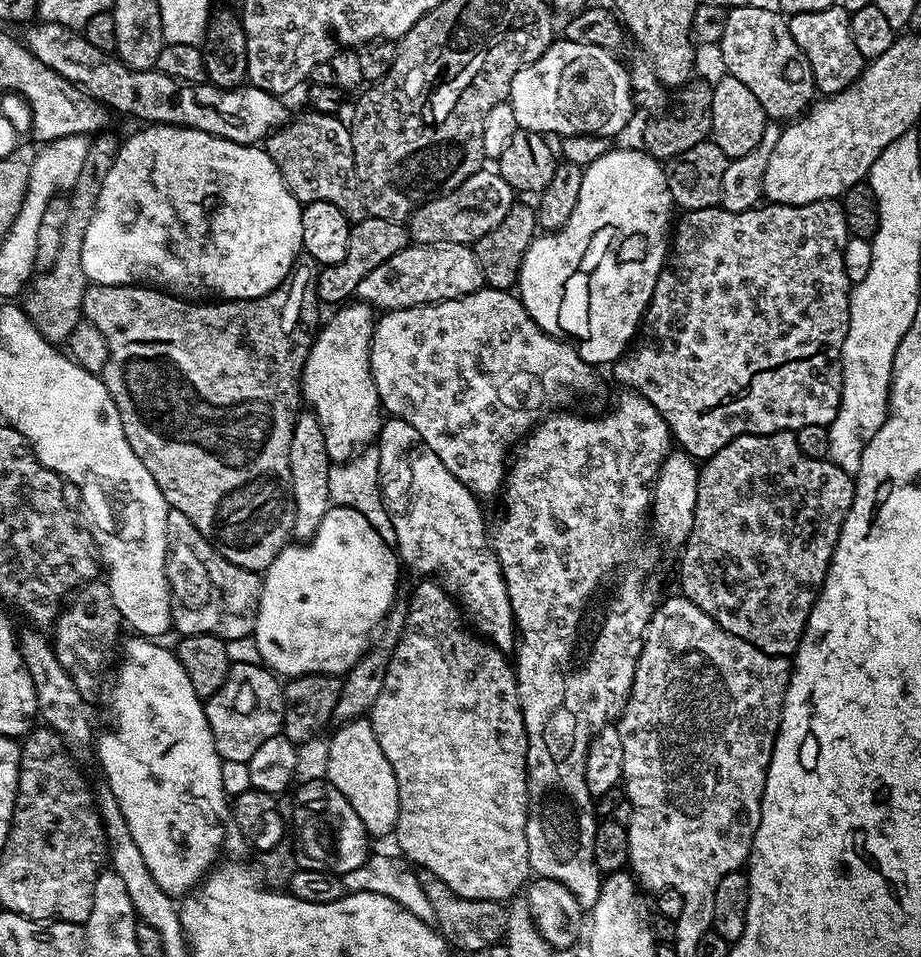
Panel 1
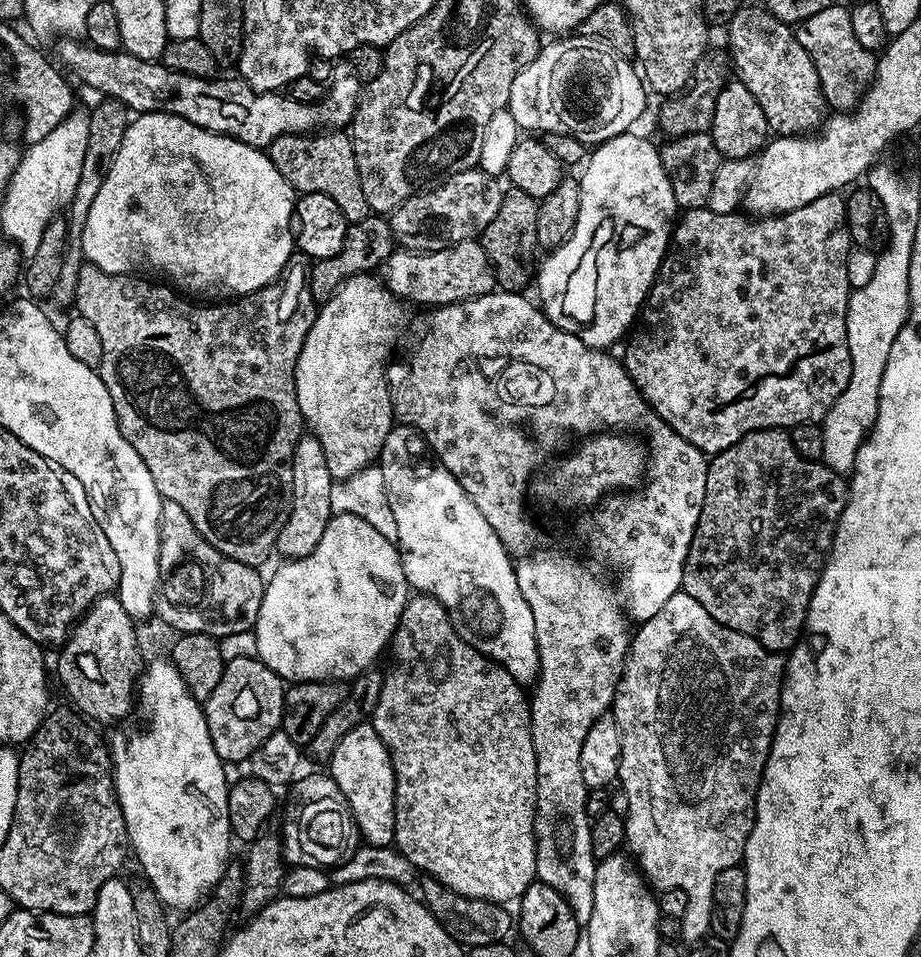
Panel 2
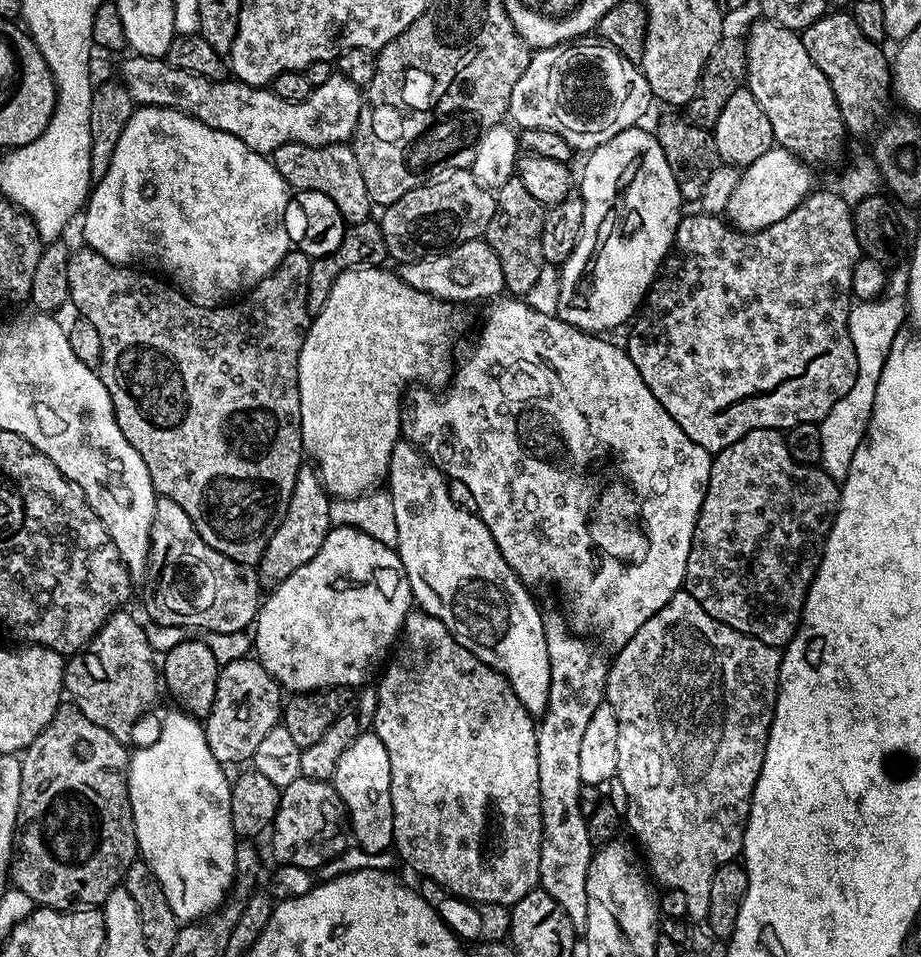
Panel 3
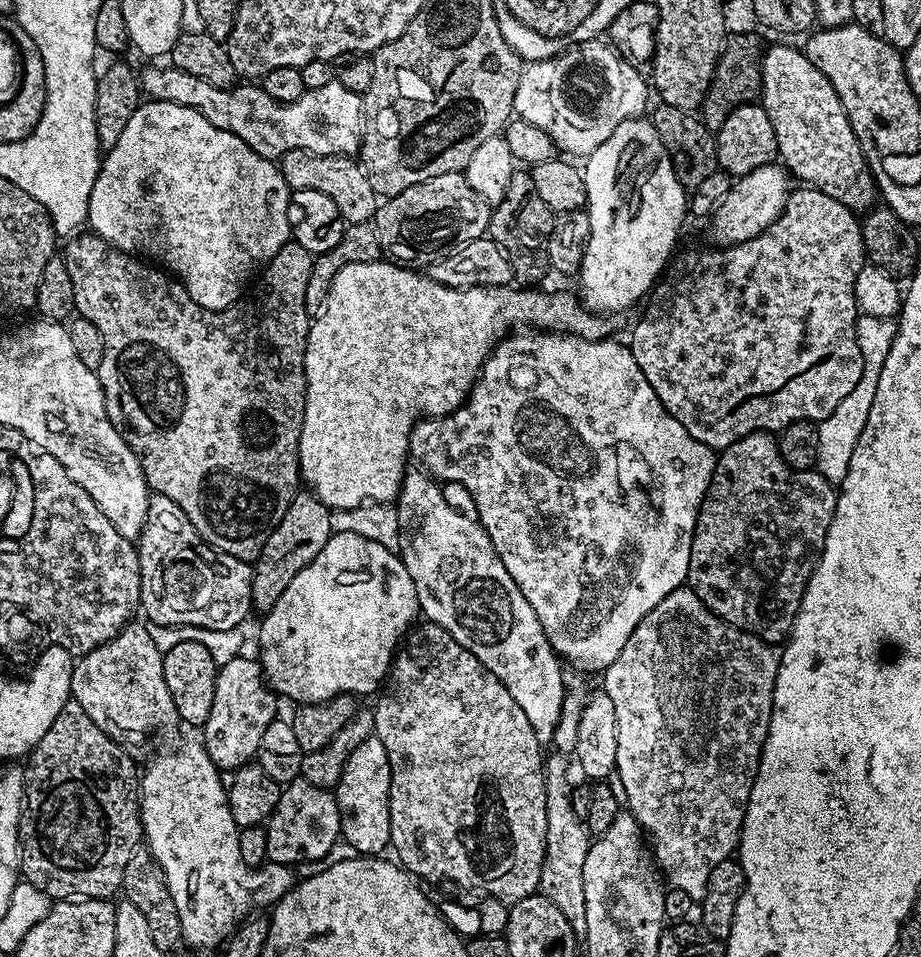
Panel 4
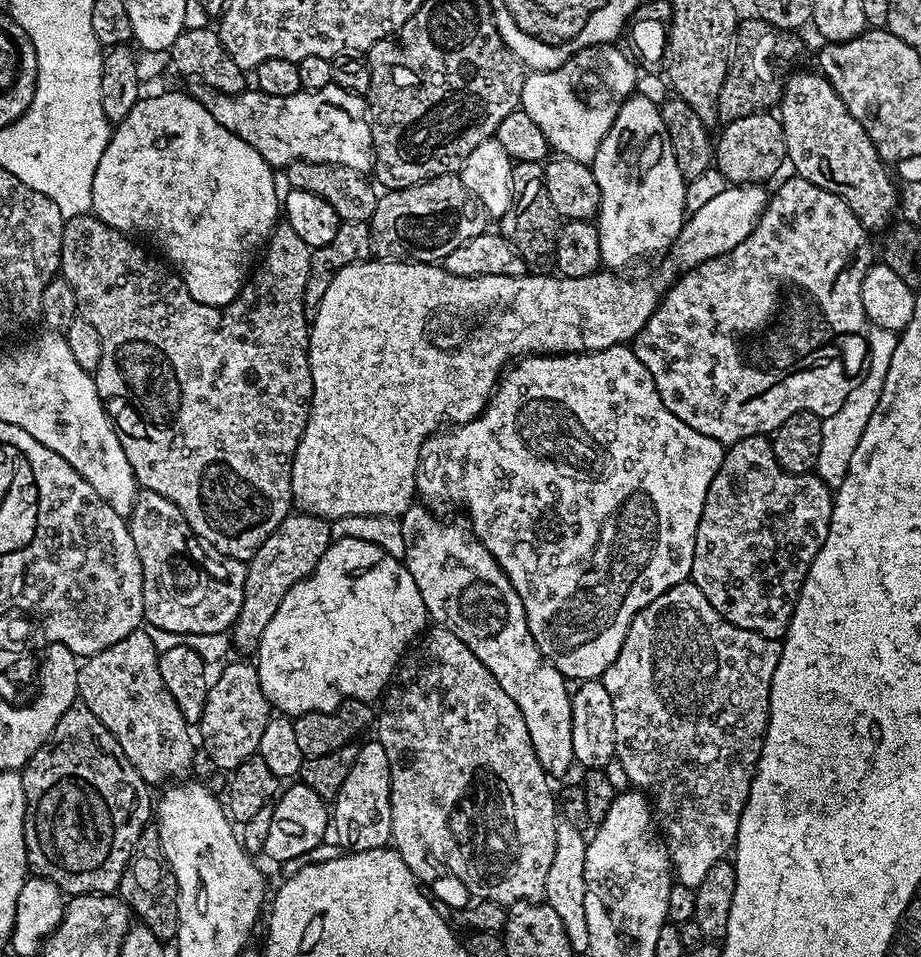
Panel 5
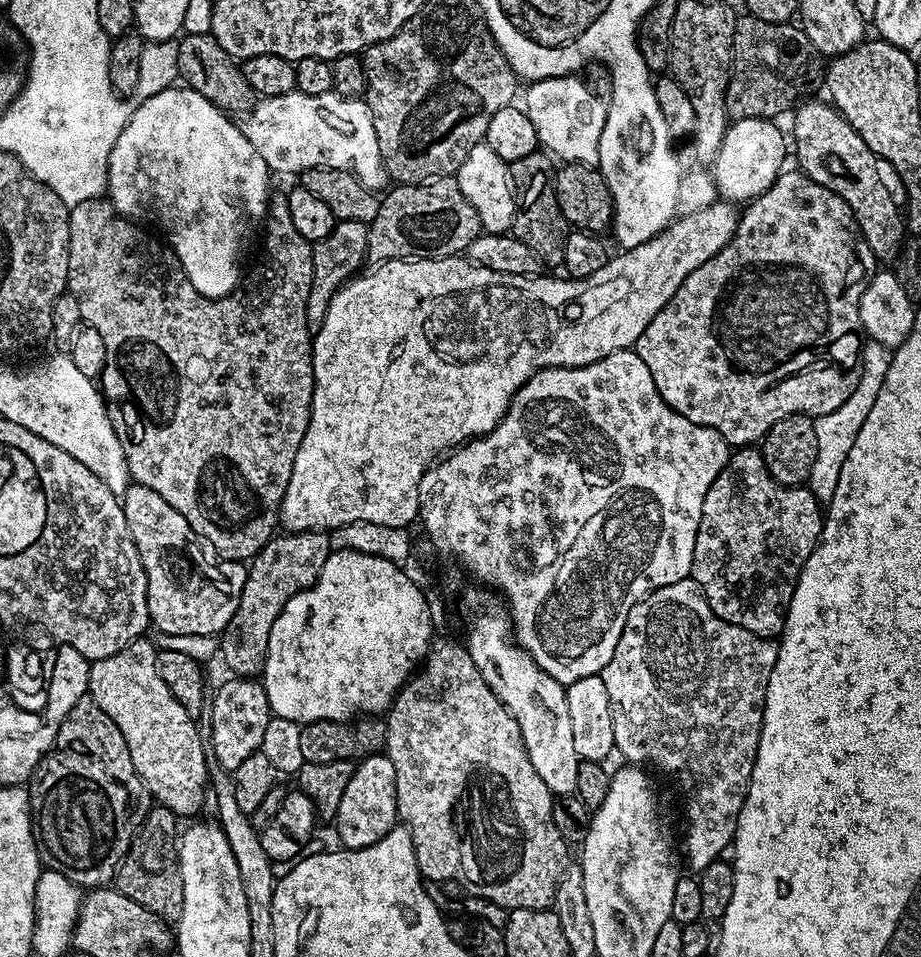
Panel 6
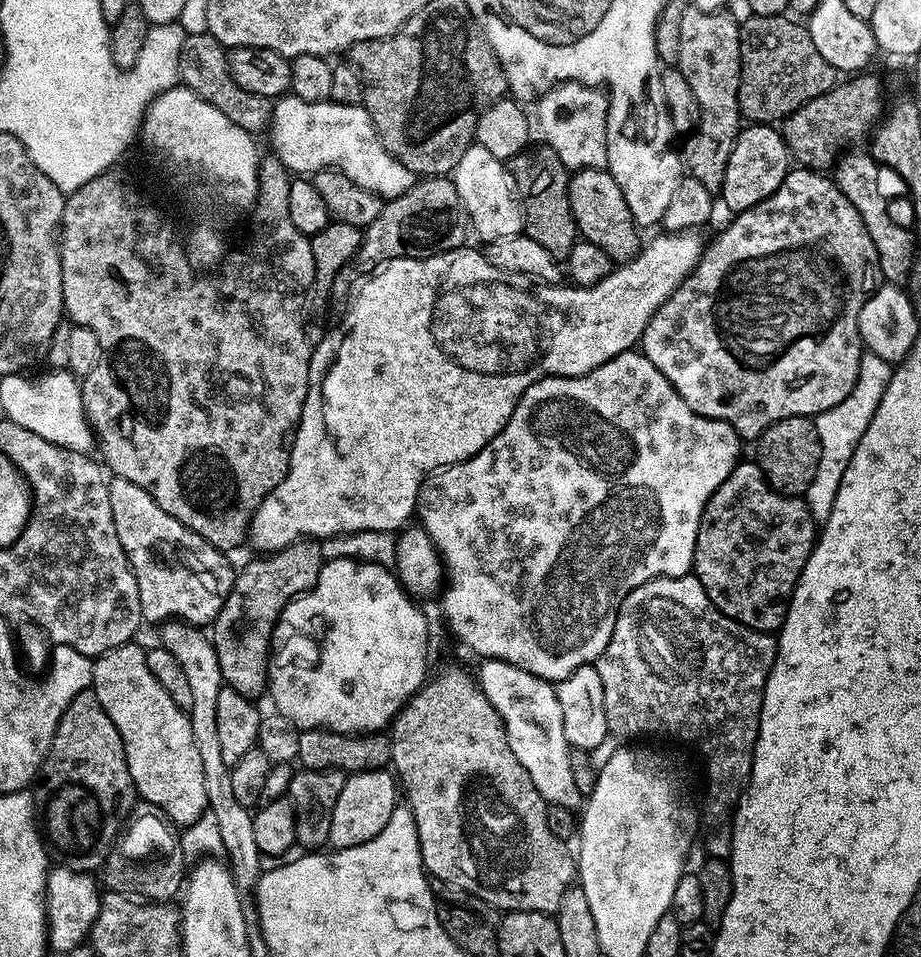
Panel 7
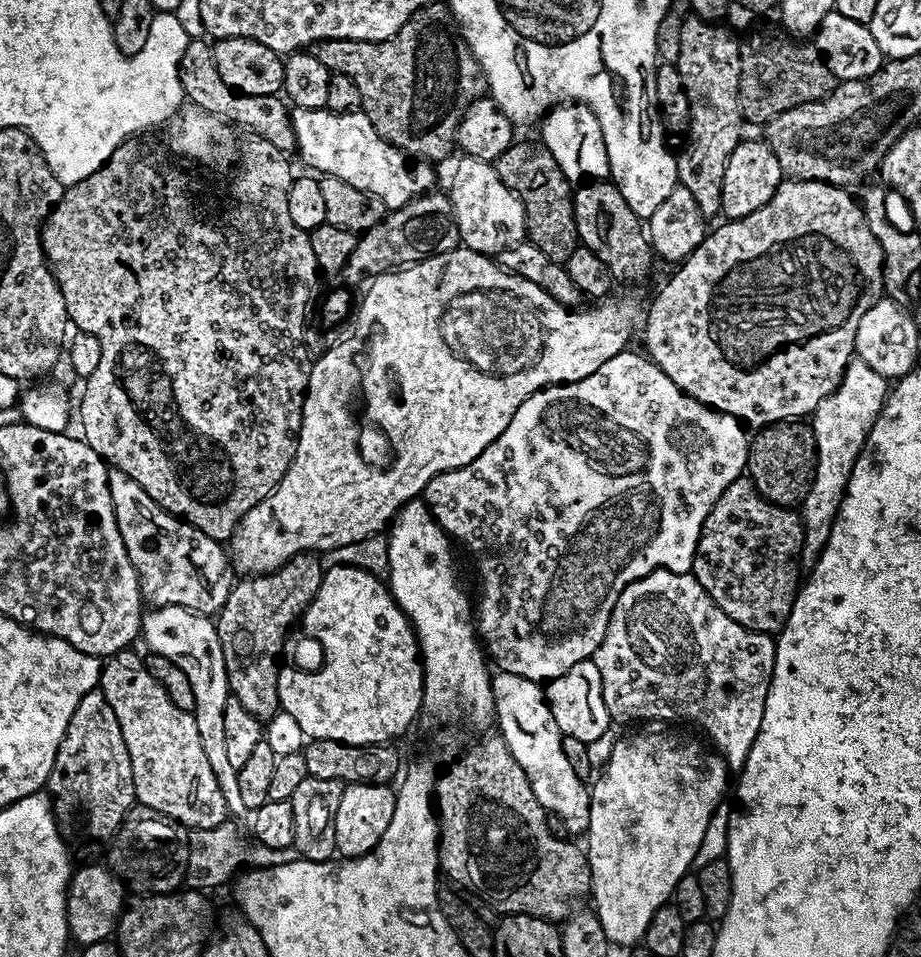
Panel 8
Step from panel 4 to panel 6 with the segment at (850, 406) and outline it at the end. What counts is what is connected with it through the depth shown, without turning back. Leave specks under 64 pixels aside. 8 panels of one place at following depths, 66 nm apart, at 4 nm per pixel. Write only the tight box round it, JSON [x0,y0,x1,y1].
[806,340,890,502]

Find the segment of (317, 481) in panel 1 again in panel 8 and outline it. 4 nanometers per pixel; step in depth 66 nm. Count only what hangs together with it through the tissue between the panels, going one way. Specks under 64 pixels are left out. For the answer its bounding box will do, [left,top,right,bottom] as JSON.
[215,554,325,722]

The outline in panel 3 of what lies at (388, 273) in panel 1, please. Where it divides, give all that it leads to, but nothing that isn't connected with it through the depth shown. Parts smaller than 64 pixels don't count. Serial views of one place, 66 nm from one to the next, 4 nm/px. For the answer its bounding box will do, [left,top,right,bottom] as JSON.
[398,238,505,302]

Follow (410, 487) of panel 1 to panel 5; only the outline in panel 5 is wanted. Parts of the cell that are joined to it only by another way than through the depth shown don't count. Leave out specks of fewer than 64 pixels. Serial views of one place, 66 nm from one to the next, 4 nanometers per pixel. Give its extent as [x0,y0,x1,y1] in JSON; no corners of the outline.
[399,502,574,777]

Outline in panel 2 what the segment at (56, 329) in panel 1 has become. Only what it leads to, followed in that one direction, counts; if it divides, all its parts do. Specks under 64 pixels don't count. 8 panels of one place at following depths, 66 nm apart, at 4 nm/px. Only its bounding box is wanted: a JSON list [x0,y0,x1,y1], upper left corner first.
[55,98,130,297]

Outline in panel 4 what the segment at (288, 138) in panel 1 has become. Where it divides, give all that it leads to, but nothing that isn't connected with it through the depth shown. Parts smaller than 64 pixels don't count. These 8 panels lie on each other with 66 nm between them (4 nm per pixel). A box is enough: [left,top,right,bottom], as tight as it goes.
[278,149,378,225]

